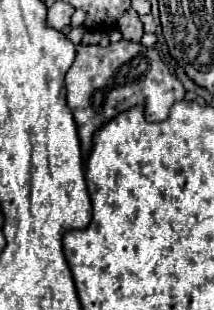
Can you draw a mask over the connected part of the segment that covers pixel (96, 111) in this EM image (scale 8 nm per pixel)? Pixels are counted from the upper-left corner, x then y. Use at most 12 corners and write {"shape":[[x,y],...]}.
{"shape":[[79,44],[65,76],[81,148],[119,112],[185,96],[155,48]]}

